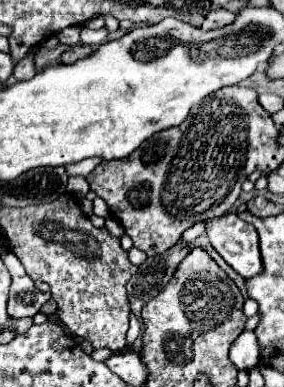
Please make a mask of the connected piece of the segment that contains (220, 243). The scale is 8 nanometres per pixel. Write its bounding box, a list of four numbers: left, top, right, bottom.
[205,213,263,279]

